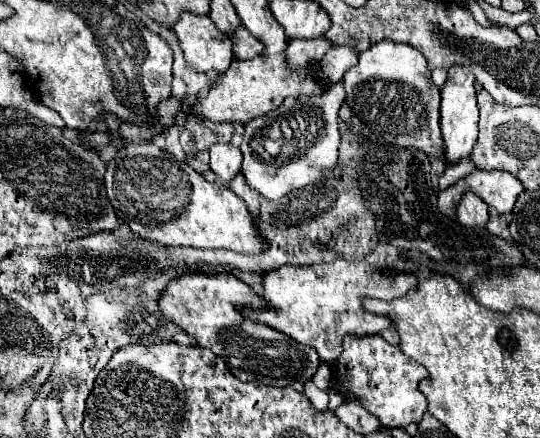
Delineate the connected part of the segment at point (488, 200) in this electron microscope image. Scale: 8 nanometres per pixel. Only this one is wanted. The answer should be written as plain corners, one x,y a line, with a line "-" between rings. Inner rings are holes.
474,171
464,179
454,183
452,187
448,187
446,193
440,193
440,199
444,199
444,203
454,205
452,211
446,213
448,217
454,217
458,199
462,199
466,191
474,191
474,195
478,195
486,205
490,205
490,209
494,209
498,213
510,213
512,205
516,203
516,197
522,191
520,181
516,181
516,177
512,177
510,173
504,173
504,171
490,171
490,173
-
472,175
474,175
474,183
470,183

